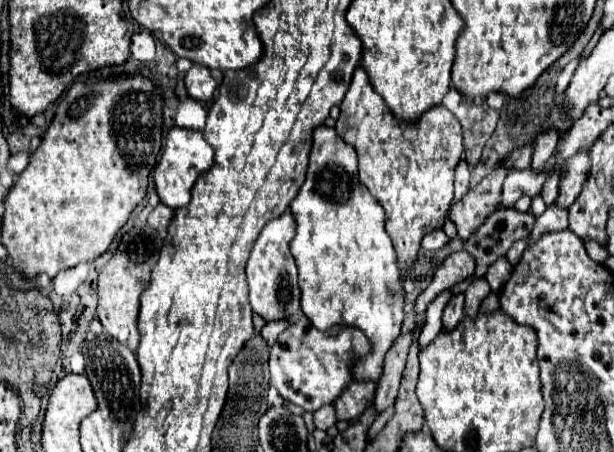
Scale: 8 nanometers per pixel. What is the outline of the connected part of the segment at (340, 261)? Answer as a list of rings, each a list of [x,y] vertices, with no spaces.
[[[319,125],[315,131],[313,131],[313,149],[311,149],[311,155],[309,155],[309,169],[307,169],[307,179],[303,183],[303,187],[299,189],[297,197],[293,199],[291,203],[291,213],[297,221],[297,235],[295,239],[291,241],[291,253],[295,257],[295,263],[297,263],[297,269],[299,269],[299,287],[301,287],[301,309],[303,313],[309,317],[309,321],[317,327],[317,329],[329,329],[333,325],[351,325],[351,327],[357,327],[361,329],[369,343],[371,343],[371,351],[359,359],[355,359],[353,363],[353,379],[355,381],[377,381],[379,375],[383,373],[383,359],[387,355],[387,351],[391,349],[391,343],[395,343],[395,339],[399,337],[401,333],[401,325],[403,325],[403,307],[405,307],[405,289],[403,289],[403,281],[405,281],[405,275],[403,271],[399,269],[399,265],[395,265],[395,249],[393,249],[393,243],[391,243],[391,237],[387,235],[385,231],[385,211],[383,207],[377,203],[377,199],[367,191],[367,187],[363,187],[363,183],[359,183],[359,171],[357,171],[357,151],[355,147],[351,147],[349,143],[345,143],[337,131],[333,127],[327,127],[327,125]]]

